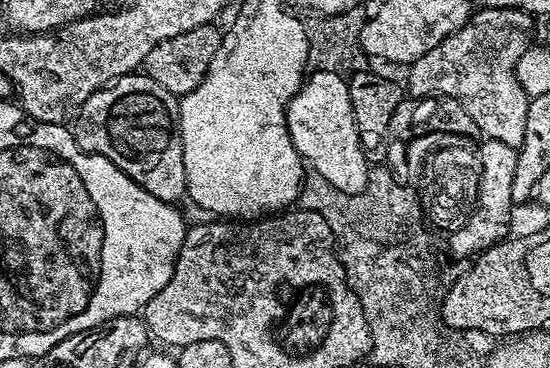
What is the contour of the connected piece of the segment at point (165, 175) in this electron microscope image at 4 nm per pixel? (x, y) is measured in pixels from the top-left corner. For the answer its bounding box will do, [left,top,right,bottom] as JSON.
[73,73,186,204]

